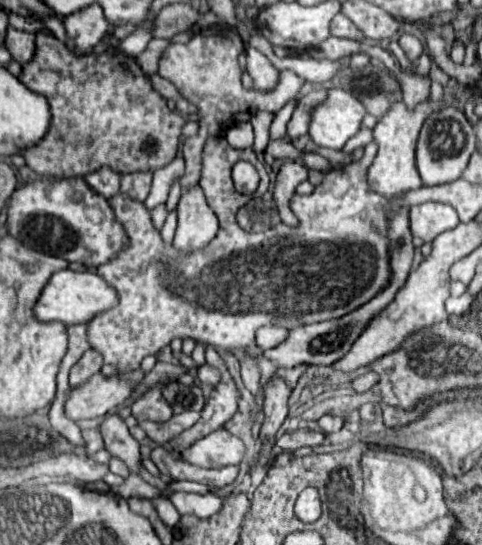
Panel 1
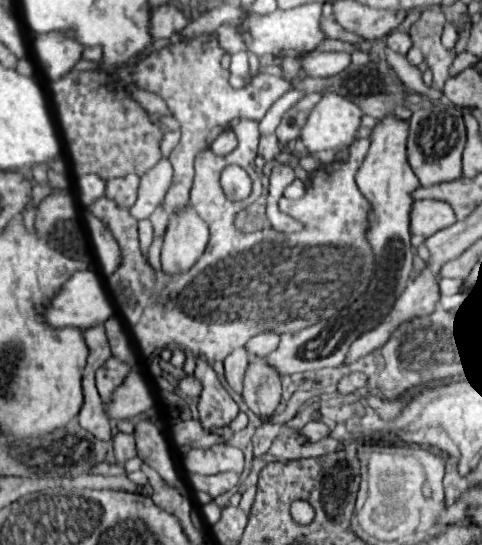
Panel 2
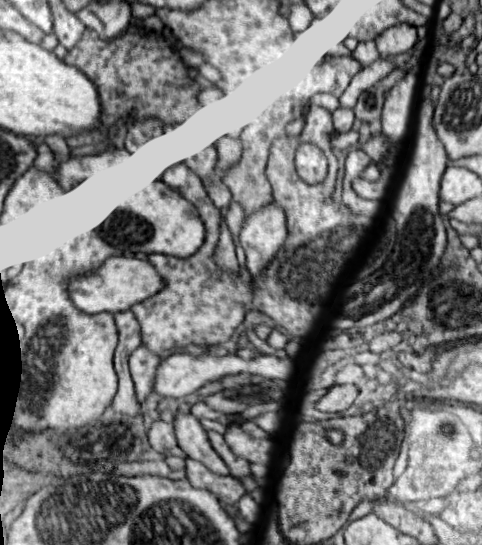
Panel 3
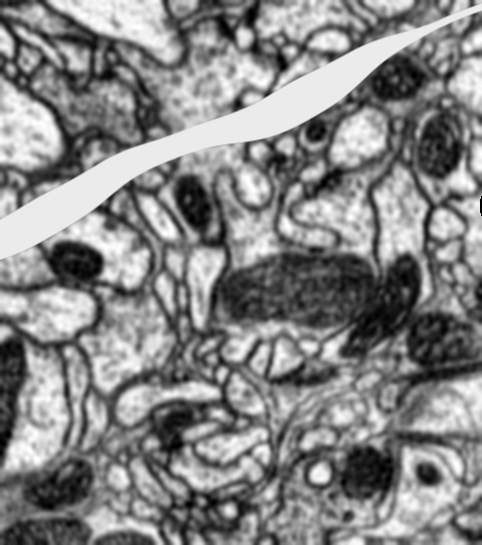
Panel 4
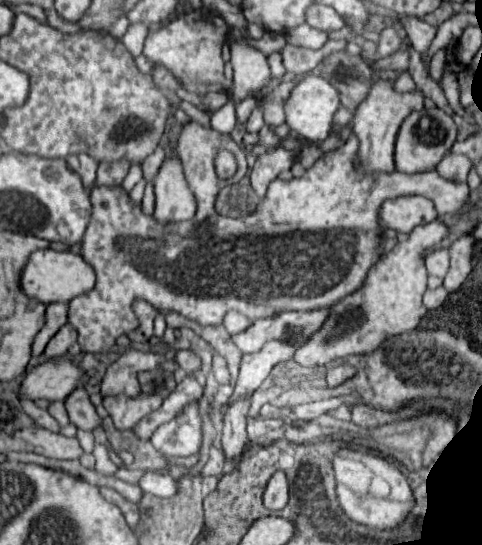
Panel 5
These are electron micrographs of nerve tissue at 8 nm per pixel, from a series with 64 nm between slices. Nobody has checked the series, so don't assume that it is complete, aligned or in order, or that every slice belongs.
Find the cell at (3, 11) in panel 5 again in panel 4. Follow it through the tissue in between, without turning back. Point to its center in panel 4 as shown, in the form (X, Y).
(28, 59)

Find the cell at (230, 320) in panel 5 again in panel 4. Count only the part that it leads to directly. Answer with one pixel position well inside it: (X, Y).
(311, 349)

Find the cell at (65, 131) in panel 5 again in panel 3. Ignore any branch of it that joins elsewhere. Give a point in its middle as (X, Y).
(138, 75)

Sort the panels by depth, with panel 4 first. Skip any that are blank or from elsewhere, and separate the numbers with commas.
4, 3, 2, 1, 5

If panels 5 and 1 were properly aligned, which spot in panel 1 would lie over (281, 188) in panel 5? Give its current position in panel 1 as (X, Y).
(303, 201)

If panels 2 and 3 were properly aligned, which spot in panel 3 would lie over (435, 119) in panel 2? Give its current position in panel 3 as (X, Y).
(469, 89)

